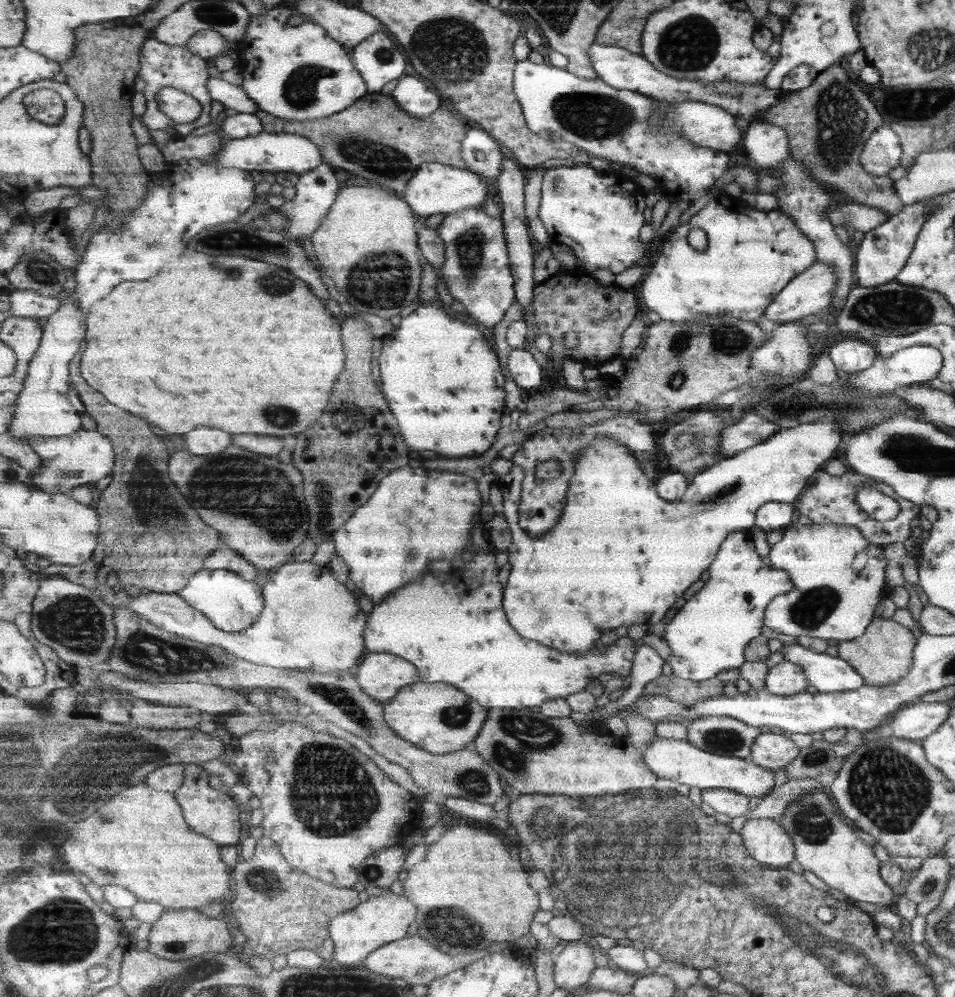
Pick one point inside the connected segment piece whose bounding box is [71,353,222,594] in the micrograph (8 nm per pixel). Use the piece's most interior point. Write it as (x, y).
(151, 536)

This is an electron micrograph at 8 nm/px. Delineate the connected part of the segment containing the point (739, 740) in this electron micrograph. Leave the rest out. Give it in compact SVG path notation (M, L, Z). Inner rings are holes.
M730 716L702 717L688 722L688 740L692 744L704 749L705 752L719 754L719 756L739 757L746 759L751 755L751 748L755 740L762 735L760 727L748 725L744 721Z

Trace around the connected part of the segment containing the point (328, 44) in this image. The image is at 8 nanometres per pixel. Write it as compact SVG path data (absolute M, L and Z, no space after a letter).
M283 3L268 14L252 16L250 30L246 38L239 43L242 53L246 55L246 60L238 64L246 91L258 101L260 110L290 120L316 120L345 111L369 93L367 80L356 66L352 51L340 44L322 24L305 20L302 24L291 26L288 24L288 18L292 18L290 16L294 13L294 8Z

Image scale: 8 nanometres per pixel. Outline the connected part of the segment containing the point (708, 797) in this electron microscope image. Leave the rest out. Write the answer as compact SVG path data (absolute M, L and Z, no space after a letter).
M709 788L701 790L702 800L714 811L731 819L746 816L749 813L749 798L746 795L726 788Z

